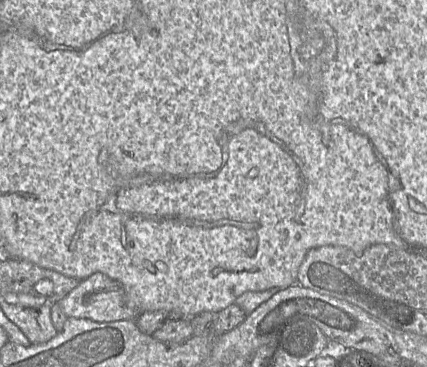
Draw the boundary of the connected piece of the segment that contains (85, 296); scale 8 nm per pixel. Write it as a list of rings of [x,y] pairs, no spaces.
[[[100,272],[82,280],[58,304],[67,318],[89,319],[99,323],[135,321],[138,316],[126,306],[122,287]]]

